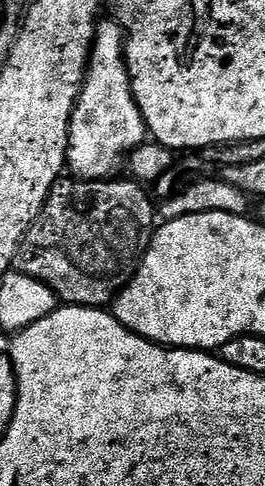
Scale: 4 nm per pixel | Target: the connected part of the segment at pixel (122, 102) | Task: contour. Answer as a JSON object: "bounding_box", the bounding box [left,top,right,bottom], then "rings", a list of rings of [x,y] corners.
{"bounding_box":[67,19,148,180],"rings":[[[114,19],[98,21],[87,79],[79,93],[79,103],[71,115],[67,143],[67,162],[76,177],[84,180],[106,180],[114,177],[119,167],[136,148],[148,139],[147,121],[135,100],[131,76],[127,73],[125,33]]]}

